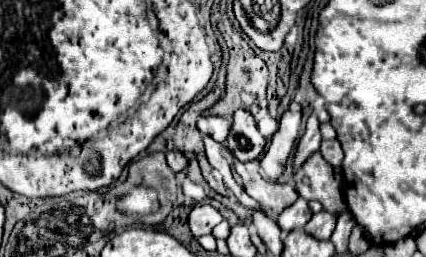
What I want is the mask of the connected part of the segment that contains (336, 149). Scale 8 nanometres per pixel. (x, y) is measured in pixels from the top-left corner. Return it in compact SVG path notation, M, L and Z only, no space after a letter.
M338 139L322 141L320 153L322 153L322 157L324 157L332 167L340 167L340 165L342 165L344 153L342 153L342 147L340 147L340 141L338 141Z

